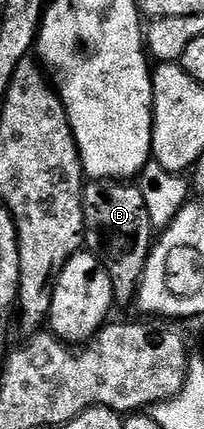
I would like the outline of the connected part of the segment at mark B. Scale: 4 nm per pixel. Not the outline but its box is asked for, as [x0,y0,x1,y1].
[84,181,155,307]

